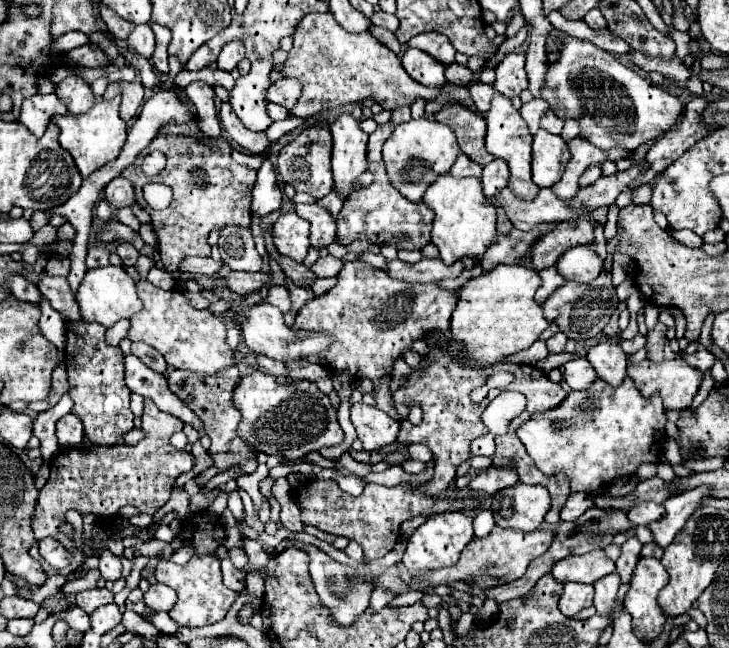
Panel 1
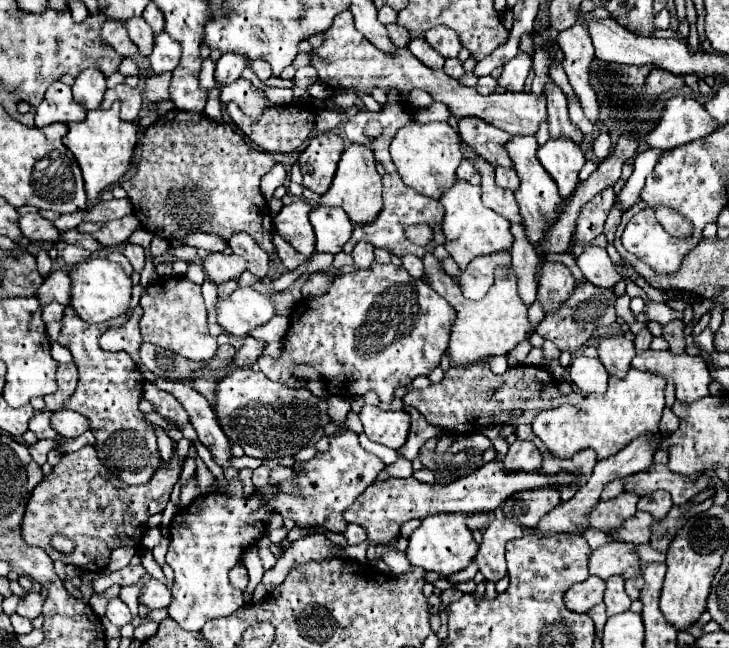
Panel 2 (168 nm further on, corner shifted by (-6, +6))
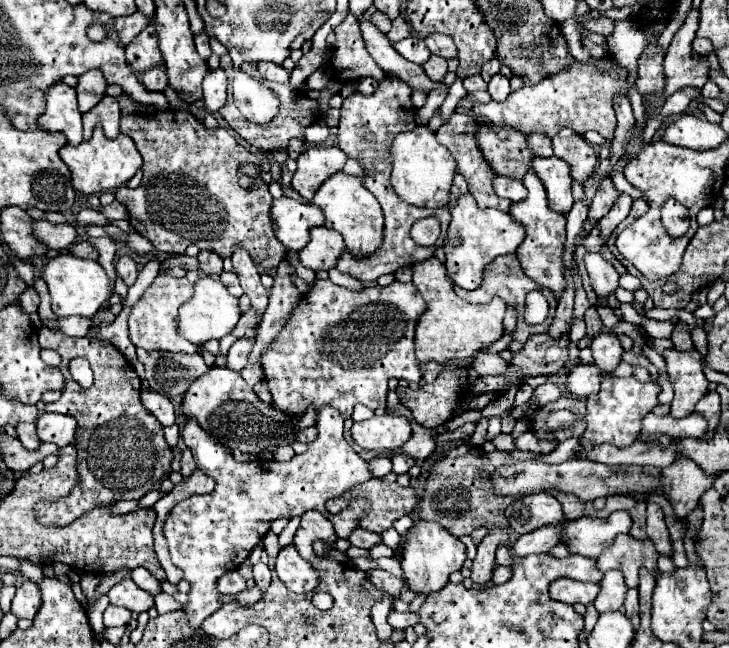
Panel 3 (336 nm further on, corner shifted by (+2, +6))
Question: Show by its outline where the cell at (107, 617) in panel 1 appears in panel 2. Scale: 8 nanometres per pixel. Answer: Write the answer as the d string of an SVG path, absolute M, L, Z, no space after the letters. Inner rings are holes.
M114 598L114 600L110 600L110 602L108 602L108 608L106 608L106 618L108 618L114 626L122 628L124 624L128 624L128 622L130 622L132 614L130 614L128 606L126 606L120 598Z

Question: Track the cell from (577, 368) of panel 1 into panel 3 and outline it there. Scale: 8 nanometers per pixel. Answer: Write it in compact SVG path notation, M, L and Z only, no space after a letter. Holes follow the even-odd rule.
M578 364L566 376L564 390L576 398L586 398L600 390L600 382L602 382L602 376L600 376L600 368L596 368L596 364L590 364L590 366Z

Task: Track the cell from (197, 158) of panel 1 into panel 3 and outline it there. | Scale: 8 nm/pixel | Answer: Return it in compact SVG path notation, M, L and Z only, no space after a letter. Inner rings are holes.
M152 110L152 112L132 112L124 114L120 122L120 132L128 134L138 152L144 158L142 164L142 182L138 188L122 186L116 190L116 200L122 202L128 208L130 224L132 228L148 238L158 252L168 254L184 254L184 250L190 244L196 244L200 250L216 252L220 258L232 256L236 248L248 250L252 260L262 266L264 270L276 268L280 264L280 258L284 256L284 246L274 236L272 222L270 222L270 206L272 196L268 192L268 184L260 182L256 178L254 188L246 190L238 184L238 166L242 162L254 162L260 164L258 158L248 152L242 144L236 142L234 136L230 136L228 130L216 128L214 132L206 130L200 120L196 120L190 112L180 110Z

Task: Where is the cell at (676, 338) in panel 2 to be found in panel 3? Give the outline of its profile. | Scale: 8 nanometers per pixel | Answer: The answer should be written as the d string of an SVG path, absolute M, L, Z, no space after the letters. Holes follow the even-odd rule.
M678 322L674 332L672 332L672 342L674 342L674 348L676 350L692 350L694 344L692 344L692 338L690 338L690 328L684 324L684 322Z

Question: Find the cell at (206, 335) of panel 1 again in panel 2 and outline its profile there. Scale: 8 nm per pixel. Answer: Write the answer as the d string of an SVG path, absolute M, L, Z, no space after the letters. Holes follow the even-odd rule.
M184 276L160 278L152 282L148 288L144 288L140 296L140 306L144 310L140 320L140 332L144 342L172 350L194 362L200 362L200 360L206 362L216 356L218 342L208 332L206 308L204 308L204 300L202 300L198 284L190 282Z

